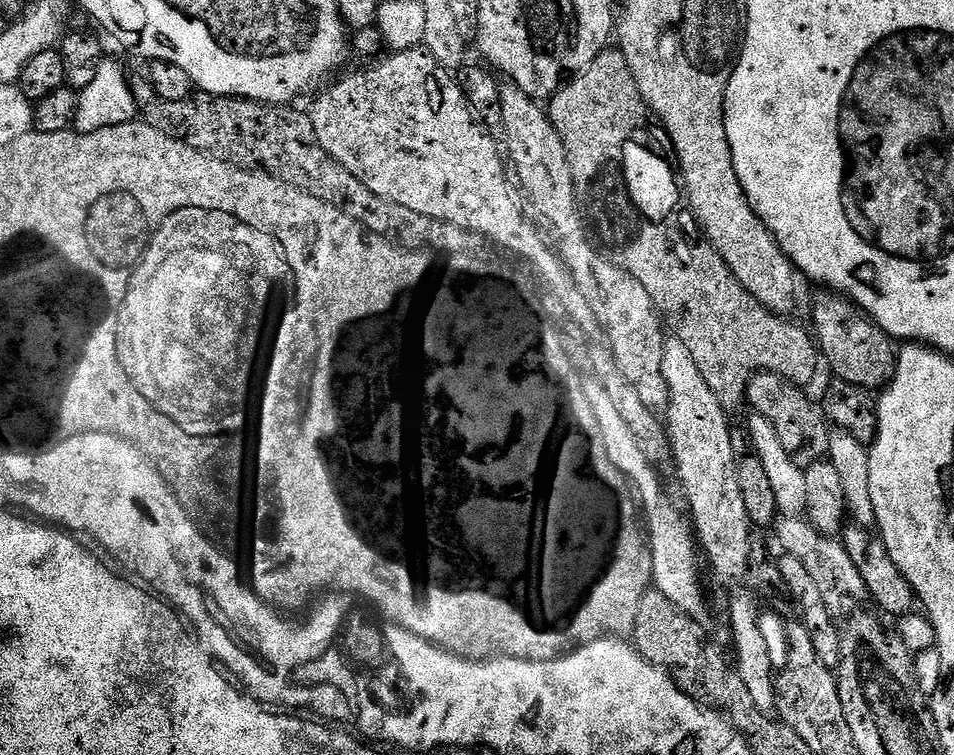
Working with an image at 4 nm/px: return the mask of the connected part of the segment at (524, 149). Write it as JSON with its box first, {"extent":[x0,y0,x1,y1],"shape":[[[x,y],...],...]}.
{"extent":[500,82,668,406],"shape":[[[511,82],[501,87],[500,97],[504,119],[503,139],[508,140],[506,156],[511,167],[512,164],[516,167],[515,179],[522,189],[524,210],[529,220],[540,229],[561,263],[572,273],[572,280],[582,291],[582,298],[586,298],[590,310],[594,310],[594,318],[598,318],[604,327],[606,345],[617,360],[618,369],[630,378],[642,402],[651,406],[667,405],[668,387],[662,378],[666,333],[660,329],[662,317],[656,311],[656,304],[650,294],[646,294],[646,286],[642,286],[642,282],[626,274],[626,270],[617,268],[603,255],[600,257],[588,245],[588,232],[584,229],[584,216],[580,213],[582,208],[580,204],[576,205],[578,189],[574,186],[574,174],[570,174],[566,146],[553,126],[549,113],[545,109],[543,112],[540,109],[543,107],[537,101],[531,100]]]}

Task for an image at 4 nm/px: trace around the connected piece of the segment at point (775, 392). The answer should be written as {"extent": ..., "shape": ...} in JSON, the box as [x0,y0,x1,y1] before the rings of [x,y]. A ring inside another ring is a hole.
{"extent":[747,372,829,469],"shape":[[[762,372],[749,384],[747,403],[756,412],[761,412],[768,419],[767,427],[776,433],[778,442],[790,454],[798,467],[806,469],[828,454],[829,421],[819,407],[815,408],[797,385],[788,383],[771,372]]]}

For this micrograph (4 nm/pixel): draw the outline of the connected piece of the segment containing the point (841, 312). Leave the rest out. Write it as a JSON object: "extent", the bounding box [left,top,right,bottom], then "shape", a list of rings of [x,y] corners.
{"extent":[810,294,897,390],"shape":[[[828,294],[825,300],[820,300],[817,304],[815,301],[810,308],[810,324],[823,363],[832,367],[831,375],[835,379],[845,380],[859,388],[871,385],[876,390],[891,384],[892,377],[896,374],[897,345],[893,337],[881,330],[875,320],[861,312],[851,300]]]}

